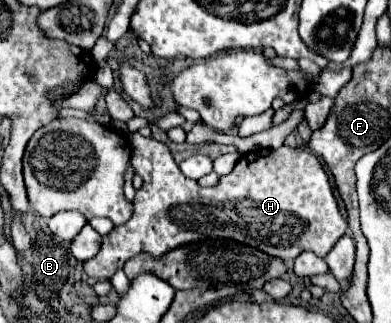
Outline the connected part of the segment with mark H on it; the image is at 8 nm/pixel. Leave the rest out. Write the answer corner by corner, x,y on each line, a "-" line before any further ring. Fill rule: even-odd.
131,133
131,165
137,175
143,179
143,187
135,195
135,209
127,223
121,227
113,227
111,233
103,237
101,251
83,263
85,273
95,279
111,279
113,273
123,267
123,263
141,253
147,251
149,255
163,255
179,245
199,241
199,239
231,239
237,243
245,243
251,247
257,247
273,257
279,257
283,261
293,261
303,251
313,251
319,257
325,257
331,247
341,239
341,235
347,231
347,221
339,213
339,205
333,197
329,177
323,171
319,159
311,151
295,151
293,147
283,145
281,149
257,149
249,151
237,161
235,169
229,175
223,175
215,187
199,187
195,181
187,179
179,165
175,163
169,147
153,137
143,137
139,133

